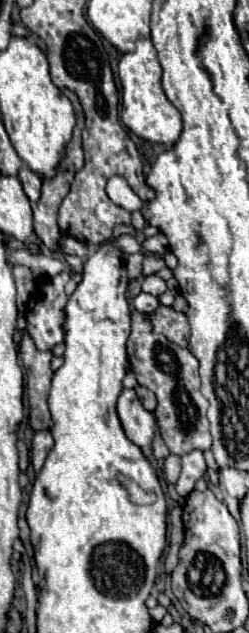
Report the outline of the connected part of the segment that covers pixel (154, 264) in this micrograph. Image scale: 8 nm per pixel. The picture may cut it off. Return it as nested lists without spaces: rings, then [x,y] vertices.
[[[146,257],[144,259],[144,275],[152,275],[164,267],[166,267],[164,259],[160,259],[160,257]]]

